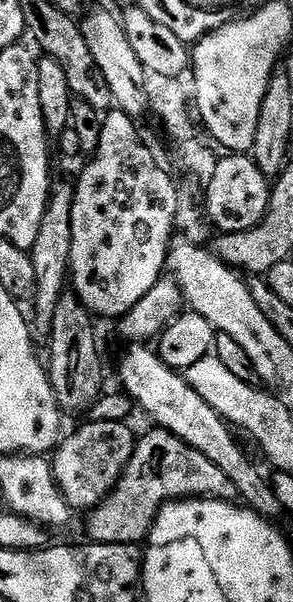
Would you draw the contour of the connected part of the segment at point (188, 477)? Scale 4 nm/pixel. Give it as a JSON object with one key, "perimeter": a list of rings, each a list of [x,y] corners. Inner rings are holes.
{"perimeter":[[[156,427],[154,431],[151,444],[143,439],[138,441],[123,477],[111,491],[110,496],[119,496],[119,516],[127,516],[127,520],[147,520],[147,525],[154,528],[162,509],[173,500],[218,498],[231,502],[236,499],[234,482],[227,484],[230,479],[223,480],[225,471],[211,462],[204,452],[165,428]]]}

